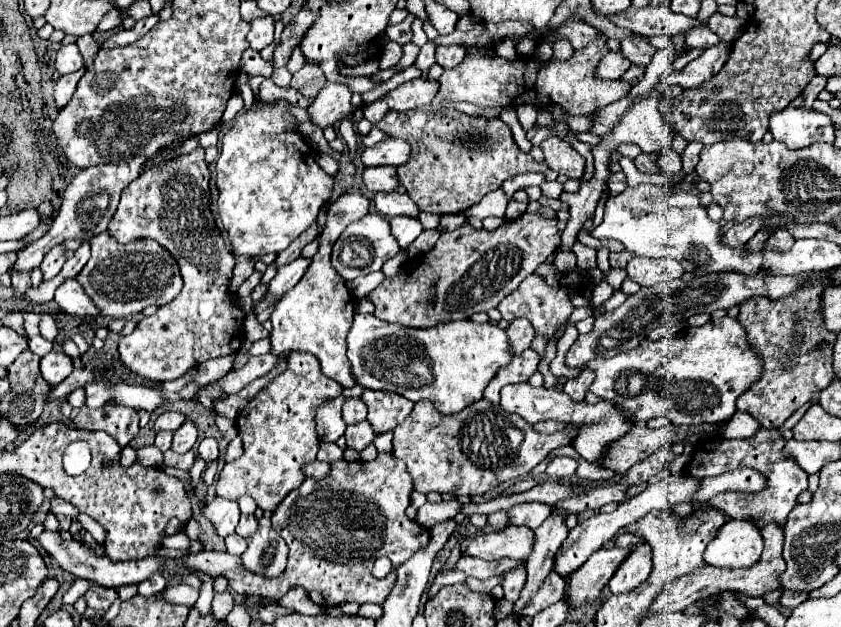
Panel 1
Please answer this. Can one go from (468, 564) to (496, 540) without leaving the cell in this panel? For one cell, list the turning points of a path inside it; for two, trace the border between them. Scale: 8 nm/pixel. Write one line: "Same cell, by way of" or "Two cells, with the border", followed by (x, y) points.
Two cells, with the border (463, 555), (478, 557), (479, 559), (484, 559), (485, 561), (492, 561), (495, 559), (502, 559), (508, 557), (514, 560), (522, 561), (523, 563)

